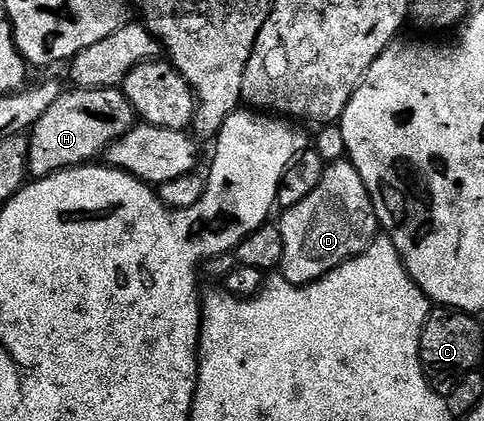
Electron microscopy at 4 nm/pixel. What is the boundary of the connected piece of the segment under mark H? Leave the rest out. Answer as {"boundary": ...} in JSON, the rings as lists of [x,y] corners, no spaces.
{"boundary":[[[67,89],[40,116],[34,129],[29,131],[28,174],[31,179],[47,178],[72,166],[85,166],[93,163],[97,156],[105,155],[109,148],[136,125],[136,115],[132,104],[121,89],[80,90]]]}

